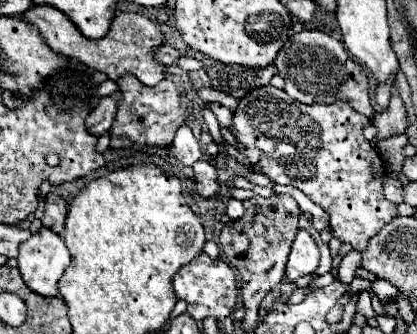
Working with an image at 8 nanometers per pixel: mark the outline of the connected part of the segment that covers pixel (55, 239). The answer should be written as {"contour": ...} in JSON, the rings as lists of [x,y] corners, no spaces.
{"contour":[[[45,226],[19,246],[17,260],[25,284],[41,296],[57,294],[57,282],[71,264],[63,238]]]}

